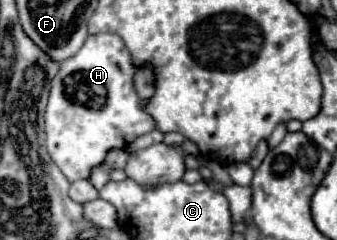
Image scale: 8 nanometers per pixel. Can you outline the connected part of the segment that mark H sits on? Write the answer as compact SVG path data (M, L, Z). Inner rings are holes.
M116 34L88 36L78 54L60 64L46 108L46 146L70 182L88 178L90 170L104 162L108 150L126 148L138 136L156 130L154 118L140 104L134 74L132 56Z

